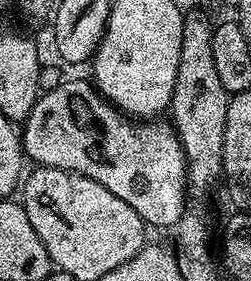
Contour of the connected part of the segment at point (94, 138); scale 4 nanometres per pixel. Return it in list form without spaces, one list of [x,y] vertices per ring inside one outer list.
[[[63,79],[62,84],[56,86],[50,92],[42,92],[38,100],[32,106],[32,110],[28,114],[28,118],[21,125],[20,135],[22,137],[22,151],[27,157],[30,156],[35,161],[35,165],[43,168],[59,168],[60,170],[68,170],[69,172],[79,172],[82,176],[92,178],[92,182],[100,182],[100,186],[104,186],[108,190],[112,190],[112,194],[116,194],[116,198],[120,198],[123,202],[128,202],[128,206],[132,206],[132,210],[136,210],[136,214],[140,214],[142,221],[151,229],[166,228],[173,229],[173,226],[183,215],[188,212],[186,200],[188,201],[188,189],[186,186],[186,155],[182,149],[182,143],[178,141],[178,134],[174,131],[173,123],[158,124],[162,122],[139,122],[137,119],[131,118],[119,108],[115,108],[110,101],[102,97],[101,92],[94,87],[89,79],[86,80],[70,80]]]

